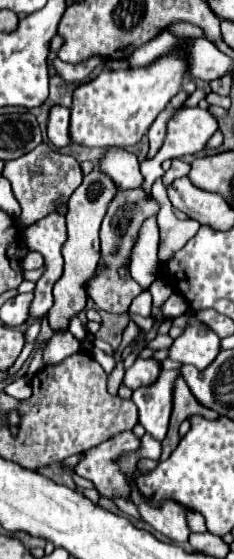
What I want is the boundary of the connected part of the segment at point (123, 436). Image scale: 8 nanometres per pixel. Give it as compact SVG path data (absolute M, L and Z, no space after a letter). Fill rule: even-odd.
M132 430L124 431L84 451L82 459L74 467L74 473L92 481L102 497L108 499L122 497L130 501L132 485L121 471L118 459L127 452L135 451L140 445L140 439Z

